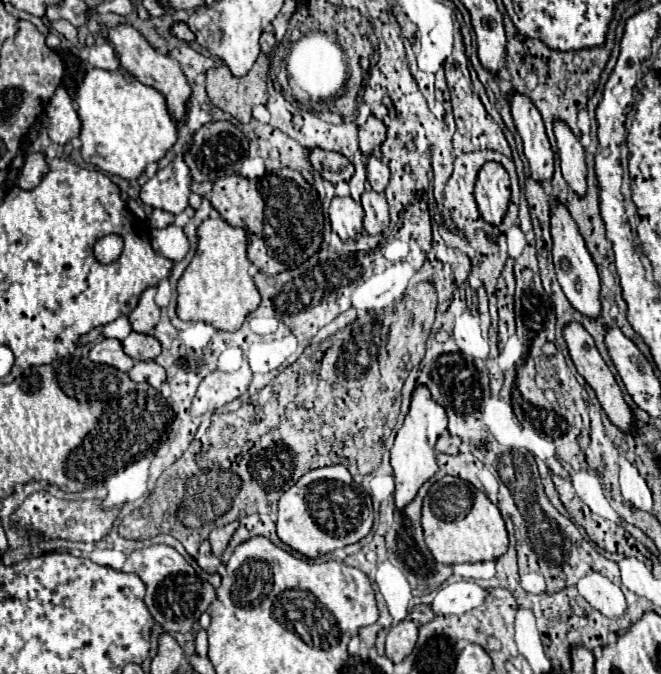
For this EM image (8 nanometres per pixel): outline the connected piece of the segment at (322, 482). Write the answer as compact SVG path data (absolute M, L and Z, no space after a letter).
M328 466L306 472L290 490L280 496L278 502L278 538L292 550L318 558L336 548L344 548L362 540L374 520L372 500L368 492L354 482L346 466Z

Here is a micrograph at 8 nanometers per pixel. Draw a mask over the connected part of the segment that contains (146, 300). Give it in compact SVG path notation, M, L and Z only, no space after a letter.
M156 288L144 290L138 306L128 314L128 322L134 332L150 334L156 328L160 318L160 308L154 302L154 294L156 294Z

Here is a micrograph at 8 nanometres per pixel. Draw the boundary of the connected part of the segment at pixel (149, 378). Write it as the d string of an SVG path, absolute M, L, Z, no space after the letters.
M154 360L150 362L136 362L134 368L128 372L134 382L148 382L154 388L160 388L166 380L166 372L162 366L158 366Z

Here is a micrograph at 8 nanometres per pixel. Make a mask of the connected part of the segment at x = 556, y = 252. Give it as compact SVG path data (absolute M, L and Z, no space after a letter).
M556 206L552 212L552 258L554 258L554 268L558 282L570 300L570 304L586 318L598 318L602 312L600 304L600 276L596 270L596 264L586 250L586 244L578 232L576 222L570 218L568 210L564 206Z

